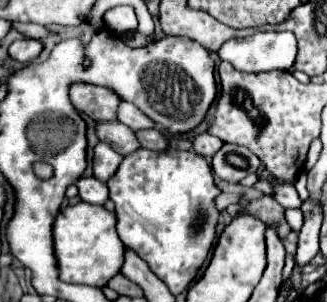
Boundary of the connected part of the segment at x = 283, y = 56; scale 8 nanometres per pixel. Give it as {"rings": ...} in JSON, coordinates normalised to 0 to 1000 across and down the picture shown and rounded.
{"rings":[[[780,106],[749,126],[706,126],[670,166],[676,199],[706,205],[743,238],[817,238],[817,232],[884,232],[908,185],[908,132],[890,106]]]}

